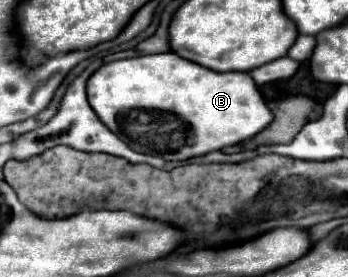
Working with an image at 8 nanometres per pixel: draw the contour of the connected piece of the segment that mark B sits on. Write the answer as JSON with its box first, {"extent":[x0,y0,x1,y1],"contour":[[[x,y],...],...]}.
{"extent":[87,52,273,160],"contour":[[[175,52],[101,66],[87,82],[87,98],[99,120],[127,146],[163,160],[187,160],[241,144],[273,122],[273,112],[247,72],[215,72]]]}

